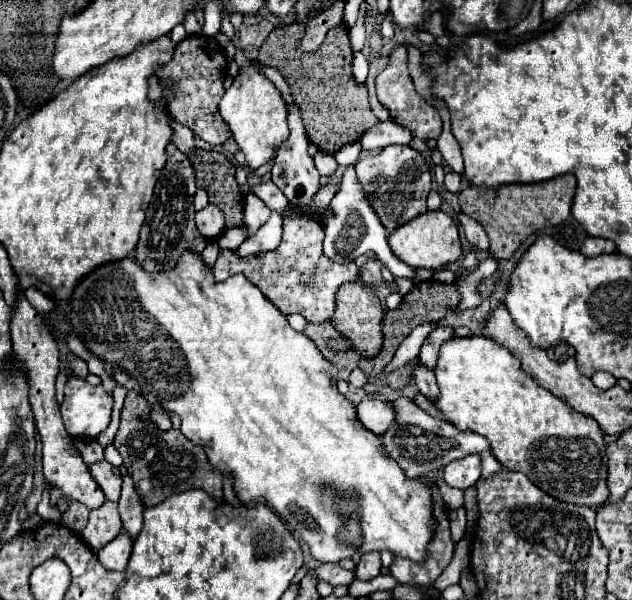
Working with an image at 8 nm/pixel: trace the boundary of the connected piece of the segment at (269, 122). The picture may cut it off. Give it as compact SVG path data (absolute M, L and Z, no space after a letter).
M248 67L240 69L240 75L234 79L232 87L226 89L220 101L220 115L224 123L230 127L234 141L242 149L246 163L250 169L258 169L260 165L272 161L280 145L288 139L288 123L286 123L286 103L280 91L268 81L258 69Z

